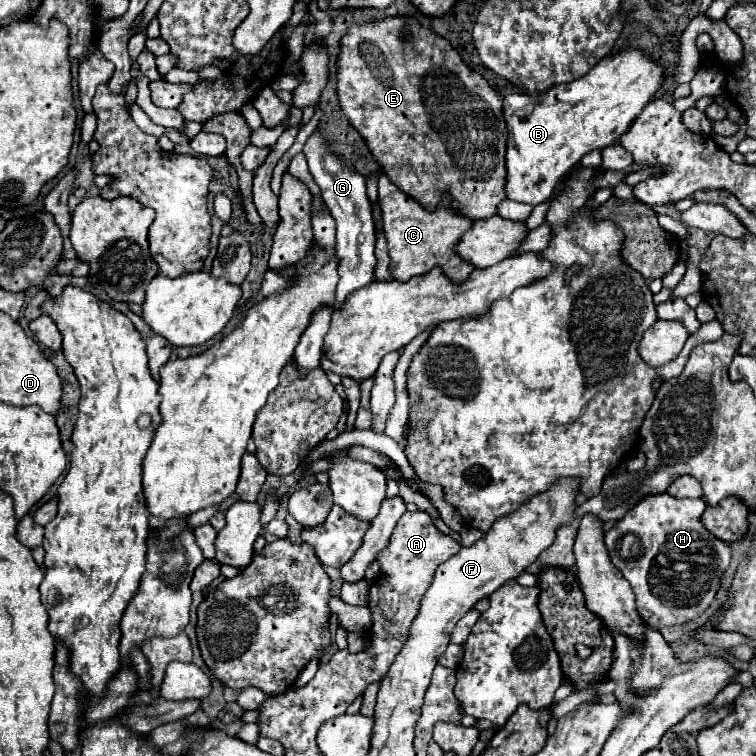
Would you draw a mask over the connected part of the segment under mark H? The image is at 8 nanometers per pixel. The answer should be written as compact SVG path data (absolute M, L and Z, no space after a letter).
M652 493L644 495L636 503L636 507L628 509L626 515L618 523L614 523L612 529L606 531L604 543L608 547L610 559L630 583L636 595L636 607L640 617L654 629L682 625L698 617L712 603L720 587L720 577L730 565L728 545L710 535L700 523L700 515L704 513L704 509L706 503L702 499L676 499L668 493Z

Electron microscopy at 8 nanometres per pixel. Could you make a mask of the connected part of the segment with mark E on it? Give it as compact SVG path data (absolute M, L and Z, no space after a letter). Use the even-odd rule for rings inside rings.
M406 15L348 29L340 41L338 99L342 113L366 139L382 171L404 193L416 197L426 209L434 209L448 191L462 215L474 221L496 215L498 203L504 201L504 147L508 137L502 97L462 61L444 37Z

